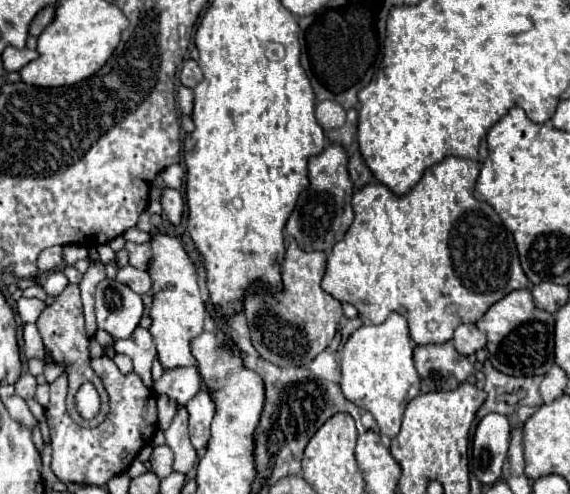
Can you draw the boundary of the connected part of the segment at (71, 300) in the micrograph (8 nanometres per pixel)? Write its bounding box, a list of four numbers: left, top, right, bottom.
[36,284,108,428]

